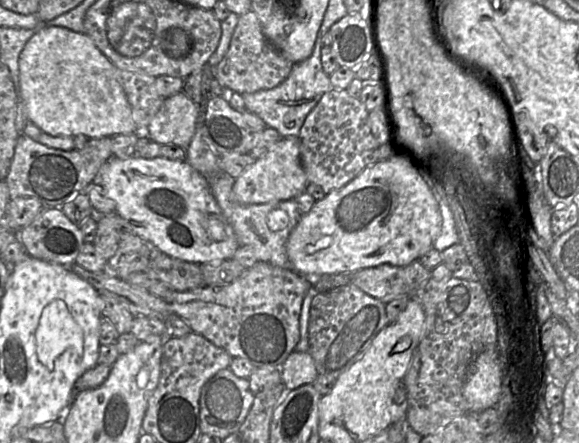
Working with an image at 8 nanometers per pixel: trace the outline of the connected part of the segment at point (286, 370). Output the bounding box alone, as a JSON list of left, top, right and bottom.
[280,351,319,390]

